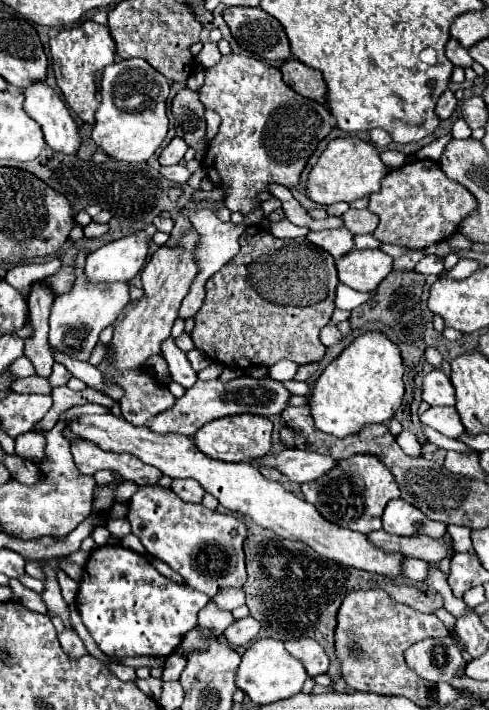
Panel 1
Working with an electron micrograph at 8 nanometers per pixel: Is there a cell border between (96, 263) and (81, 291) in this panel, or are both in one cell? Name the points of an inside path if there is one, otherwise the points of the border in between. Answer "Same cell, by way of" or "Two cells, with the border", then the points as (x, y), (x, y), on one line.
Two cells, with the border (92, 252), (91, 254), (88, 254), (84, 266), (84, 274), (87, 274), (88, 280), (91, 280), (93, 283), (112, 283), (119, 281), (129, 282)

